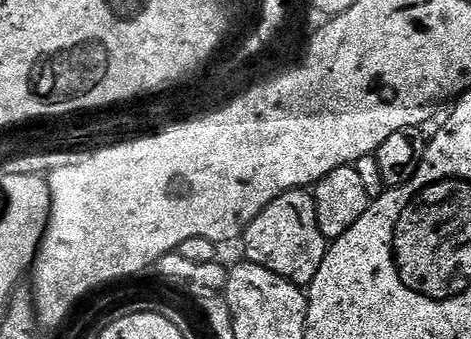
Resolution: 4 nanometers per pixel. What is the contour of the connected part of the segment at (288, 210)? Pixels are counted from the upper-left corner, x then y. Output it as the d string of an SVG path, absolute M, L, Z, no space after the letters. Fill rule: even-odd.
M291 189L278 195L274 203L267 205L245 227L242 244L247 260L258 263L258 267L266 267L266 271L274 271L274 275L282 275L282 279L295 285L307 287L312 284L314 275L318 275L330 241L318 227L315 196L308 189Z

